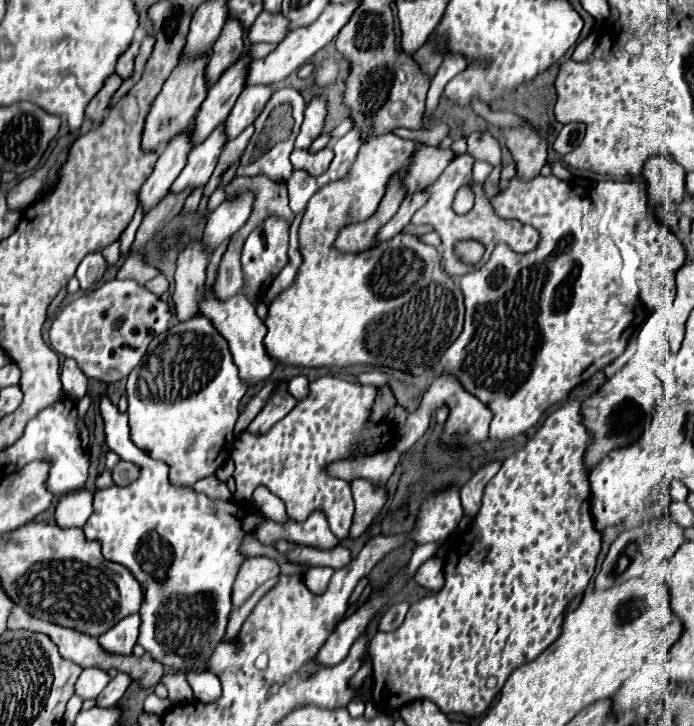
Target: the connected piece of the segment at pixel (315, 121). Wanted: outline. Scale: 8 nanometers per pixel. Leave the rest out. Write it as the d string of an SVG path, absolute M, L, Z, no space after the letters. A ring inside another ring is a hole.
M314 96L306 106L304 122L302 122L302 128L300 128L300 134L296 138L294 148L308 150L310 144L322 134L326 116L328 116L328 100L324 96Z

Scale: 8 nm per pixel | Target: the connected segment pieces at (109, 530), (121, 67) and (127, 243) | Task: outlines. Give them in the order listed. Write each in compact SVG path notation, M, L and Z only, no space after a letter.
M98 396L100 412L104 416L106 424L106 444L112 452L116 452L122 460L138 462L142 466L142 474L136 482L132 482L126 488L106 488L96 490L94 494L94 512L84 524L84 534L88 540L100 540L102 554L106 560L118 562L126 566L134 578L140 582L144 590L144 602L140 608L140 636L138 644L160 664L170 666L178 672L186 672L188 668L194 668L196 672L206 672L208 656L216 650L216 646L226 636L228 616L232 612L232 584L238 576L240 564L244 564L246 554L242 552L244 536L256 536L262 544L274 546L278 540L290 540L306 546L316 548L332 548L338 544L338 538L330 532L328 520L324 512L316 510L312 512L304 522L296 522L288 518L286 522L276 522L268 516L264 516L254 506L234 502L234 500L210 500L206 494L194 492L190 486L176 486L168 478L168 466L164 462L152 460L148 454L140 452L130 440L128 434L128 416L122 414L106 396Z
M132 40L132 44L126 48L126 52L120 54L118 64L116 64L116 74L120 74L120 78L128 78L132 74L132 66L134 66L134 58L138 54L140 42Z
M138 208L138 212L134 214L134 218L132 218L132 222L128 224L128 228L124 230L124 234L120 236L120 254L122 256L126 256L126 252L128 252L128 248L132 246L132 242L134 242L134 234L136 234L136 230L138 230L138 226L140 226L140 222L142 222L142 210Z

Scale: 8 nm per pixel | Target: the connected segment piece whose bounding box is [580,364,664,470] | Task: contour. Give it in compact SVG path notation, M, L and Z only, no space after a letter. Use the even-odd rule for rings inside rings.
M624 366L620 372L616 372L608 382L600 386L598 392L594 392L590 398L586 398L580 406L582 424L592 436L592 442L588 444L584 452L584 466L586 470L596 468L596 464L608 456L616 448L626 448L628 444L634 444L646 424L652 422L654 406L662 398L664 388L662 382L654 374L638 374L632 366Z

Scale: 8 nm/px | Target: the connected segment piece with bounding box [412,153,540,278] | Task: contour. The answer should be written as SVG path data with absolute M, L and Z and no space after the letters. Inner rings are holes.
M465 153L464 155L457 155L453 158L451 163L447 166L444 172L439 176L439 178L430 186L428 186L428 194L430 198L426 200L426 204L422 208L416 210L416 214L412 216L412 224L430 224L434 228L434 232L438 232L440 240L442 240L442 246L444 246L444 272L452 278L460 278L464 276L464 272L474 272L476 268L480 268L484 262L472 266L472 264L464 264L460 262L454 254L452 254L452 246L456 240L462 240L462 238L476 238L480 242L486 242L486 252L488 256L492 254L492 248L500 242L508 244L512 250L516 252L530 252L536 248L538 240L540 240L540 234L528 226L528 224L522 224L518 220L500 220L500 216L496 216L490 200L484 198L484 192L482 192L482 184L472 183L472 168L474 164L474 158L469 154ZM470 185L470 188L474 190L476 194L476 204L474 208L468 212L468 214L456 214L452 210L452 202L454 202L454 196L456 192L462 188L462 186Z

